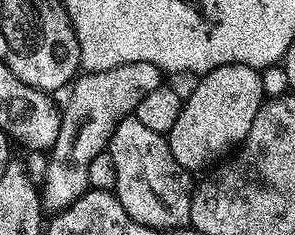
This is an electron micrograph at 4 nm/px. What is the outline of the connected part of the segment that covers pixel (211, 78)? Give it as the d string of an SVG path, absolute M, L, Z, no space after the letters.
M247 64L222 65L202 74L198 81L167 134L173 157L190 173L214 166L242 145L265 100L262 74Z

